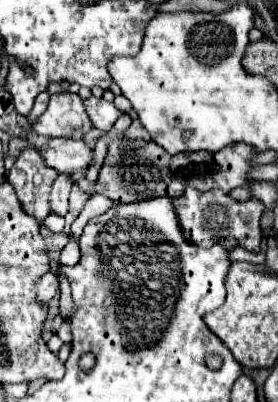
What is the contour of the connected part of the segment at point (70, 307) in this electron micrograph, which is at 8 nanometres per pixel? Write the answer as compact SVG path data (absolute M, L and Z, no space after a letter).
M58 274L58 278L60 282L60 314L65 320L69 320L73 316L73 312L75 312L75 304L73 304L73 298L71 298L70 284L65 276Z

